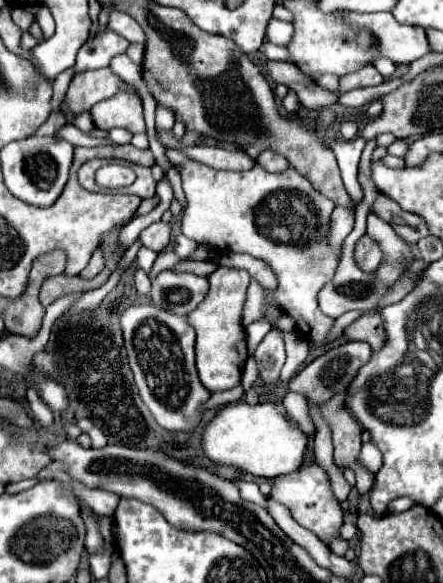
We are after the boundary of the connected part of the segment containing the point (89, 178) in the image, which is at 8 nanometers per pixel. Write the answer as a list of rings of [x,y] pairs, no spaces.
[[[109,158],[109,160],[89,160],[89,162],[85,162],[85,164],[81,166],[81,170],[79,170],[79,184],[85,186],[87,190],[95,192],[95,190],[97,190],[97,184],[95,184],[95,172],[97,172],[101,166],[111,164],[111,162],[113,162],[111,158]]]

